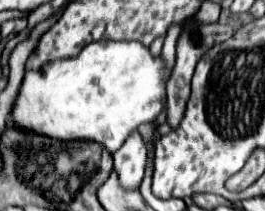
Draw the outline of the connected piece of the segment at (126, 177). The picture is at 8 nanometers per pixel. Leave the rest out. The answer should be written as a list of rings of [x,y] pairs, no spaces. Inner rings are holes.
[[[132,132],[128,140],[122,144],[118,152],[112,154],[114,158],[114,168],[118,170],[120,184],[124,188],[138,188],[144,176],[144,166],[146,166],[146,144],[138,132]]]

